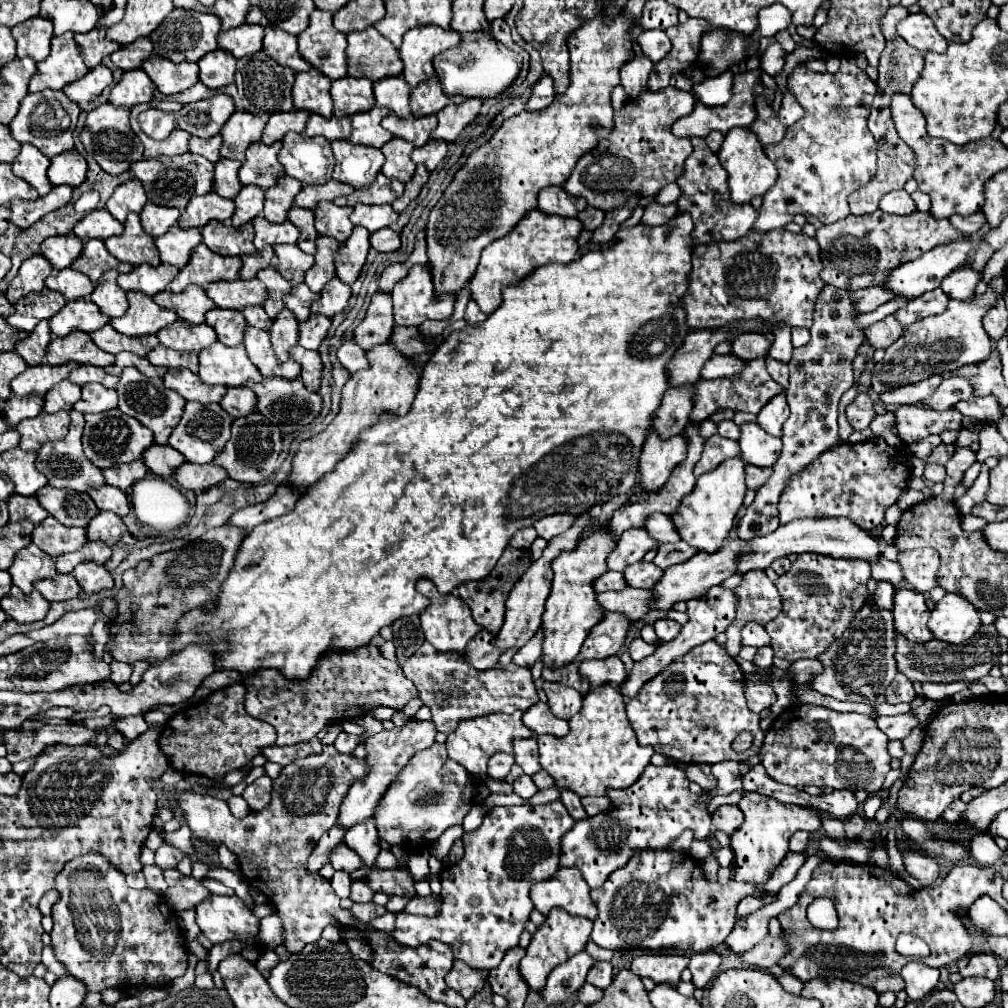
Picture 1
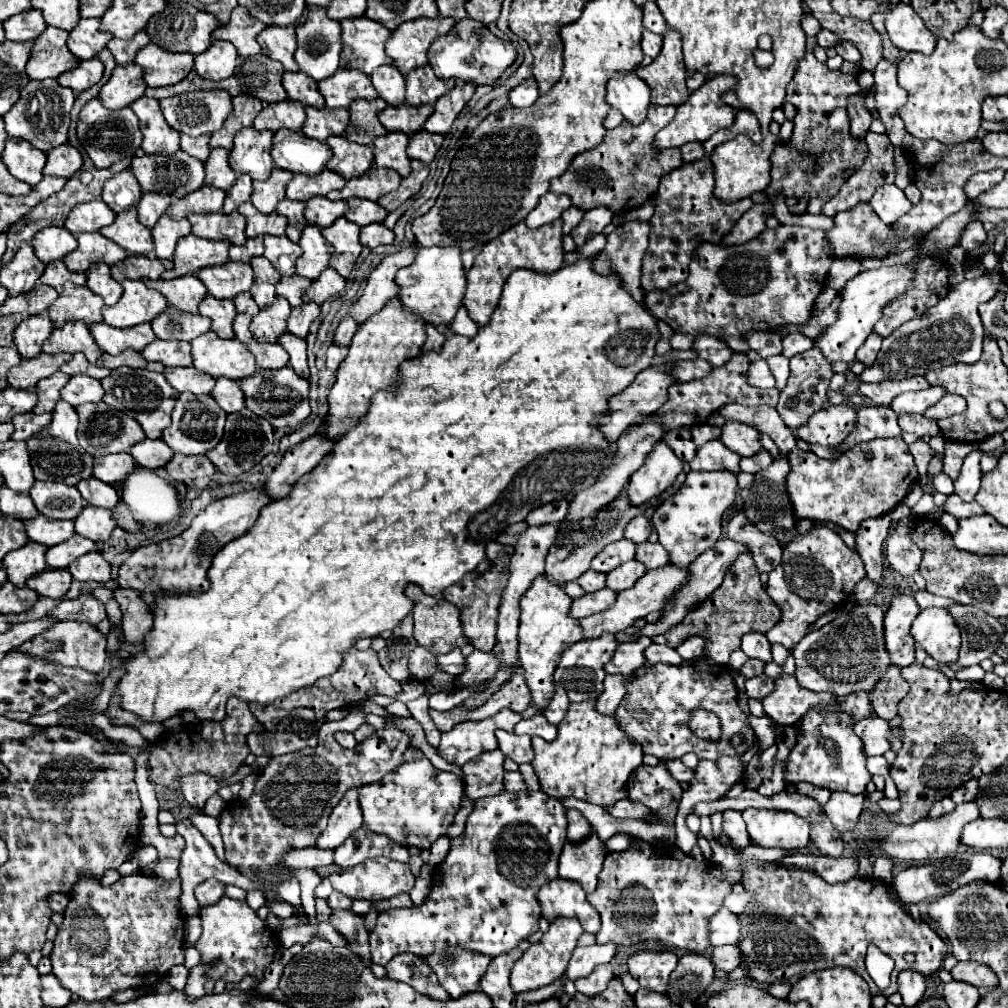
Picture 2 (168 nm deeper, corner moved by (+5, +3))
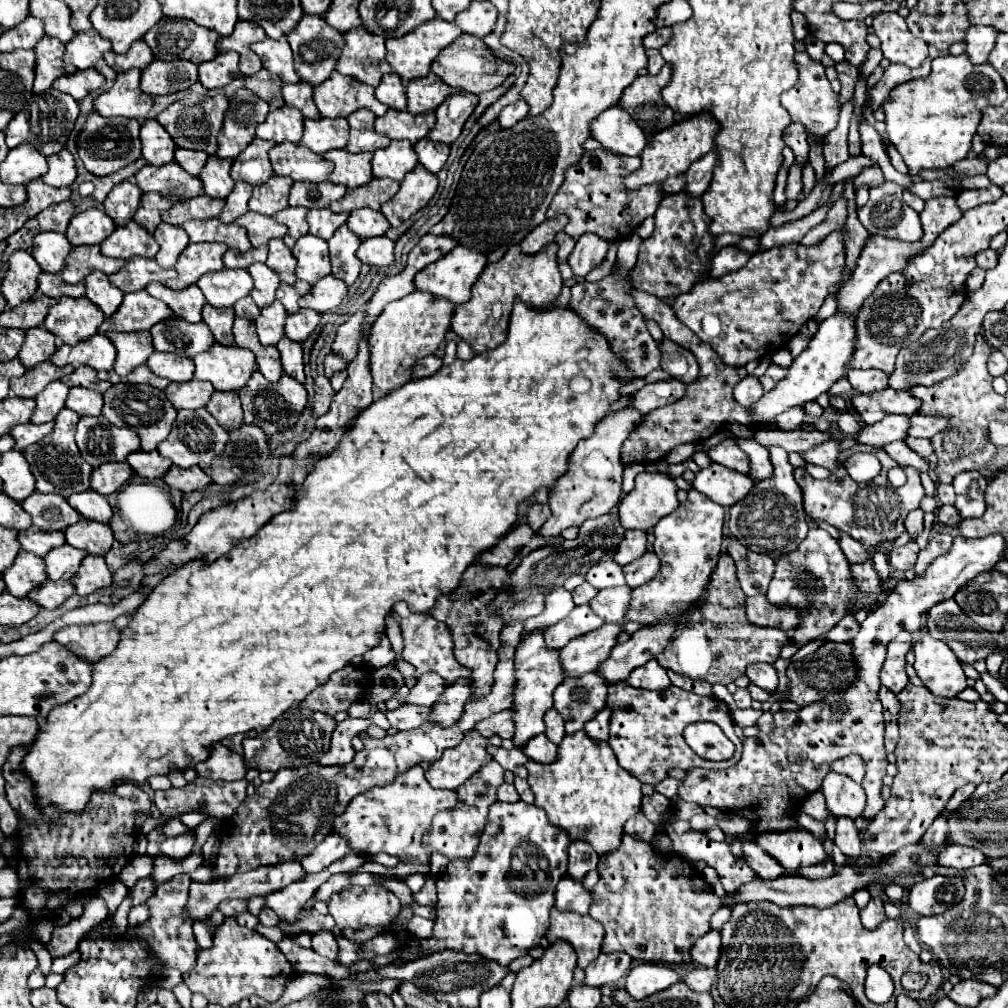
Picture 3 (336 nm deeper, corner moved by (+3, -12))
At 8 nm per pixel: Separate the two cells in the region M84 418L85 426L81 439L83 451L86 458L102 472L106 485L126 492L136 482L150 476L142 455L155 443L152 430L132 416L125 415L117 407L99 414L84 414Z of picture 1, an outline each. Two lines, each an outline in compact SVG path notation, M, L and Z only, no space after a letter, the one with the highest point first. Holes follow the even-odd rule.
M117 407L99 414L84 414L84 418L85 426L81 439L83 451L86 458L100 471L119 464L141 460L146 449L155 443L152 430L143 426L132 416L125 415Z
M142 459L119 464L116 467L106 468L101 472L106 480L106 485L119 488L125 492L139 480L150 476L149 469Z

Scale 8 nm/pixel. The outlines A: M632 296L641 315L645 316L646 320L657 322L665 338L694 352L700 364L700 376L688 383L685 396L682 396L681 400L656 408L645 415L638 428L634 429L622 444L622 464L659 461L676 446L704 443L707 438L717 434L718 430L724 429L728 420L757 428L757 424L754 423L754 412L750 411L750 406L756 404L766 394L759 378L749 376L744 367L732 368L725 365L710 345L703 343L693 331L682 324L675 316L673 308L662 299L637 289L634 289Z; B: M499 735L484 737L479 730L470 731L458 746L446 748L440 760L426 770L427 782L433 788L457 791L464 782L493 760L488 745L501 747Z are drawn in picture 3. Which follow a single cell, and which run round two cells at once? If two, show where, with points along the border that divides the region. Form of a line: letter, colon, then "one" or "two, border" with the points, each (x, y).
A: two, border (747, 374), (734, 386), (733, 397), (739, 403), (749, 407)
B: one

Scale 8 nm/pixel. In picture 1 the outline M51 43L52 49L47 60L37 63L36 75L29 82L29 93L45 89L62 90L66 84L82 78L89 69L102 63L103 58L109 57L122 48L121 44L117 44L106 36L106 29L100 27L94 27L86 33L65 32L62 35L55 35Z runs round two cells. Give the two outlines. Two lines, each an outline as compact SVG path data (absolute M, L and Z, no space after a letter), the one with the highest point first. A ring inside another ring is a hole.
M94 27L86 33L75 33L74 38L80 49L80 55L89 69L95 68L102 63L103 58L122 48L121 44L106 36L106 29L100 27Z
M75 33L55 35L47 60L37 63L36 75L29 82L29 93L45 89L62 90L89 72L74 38Z

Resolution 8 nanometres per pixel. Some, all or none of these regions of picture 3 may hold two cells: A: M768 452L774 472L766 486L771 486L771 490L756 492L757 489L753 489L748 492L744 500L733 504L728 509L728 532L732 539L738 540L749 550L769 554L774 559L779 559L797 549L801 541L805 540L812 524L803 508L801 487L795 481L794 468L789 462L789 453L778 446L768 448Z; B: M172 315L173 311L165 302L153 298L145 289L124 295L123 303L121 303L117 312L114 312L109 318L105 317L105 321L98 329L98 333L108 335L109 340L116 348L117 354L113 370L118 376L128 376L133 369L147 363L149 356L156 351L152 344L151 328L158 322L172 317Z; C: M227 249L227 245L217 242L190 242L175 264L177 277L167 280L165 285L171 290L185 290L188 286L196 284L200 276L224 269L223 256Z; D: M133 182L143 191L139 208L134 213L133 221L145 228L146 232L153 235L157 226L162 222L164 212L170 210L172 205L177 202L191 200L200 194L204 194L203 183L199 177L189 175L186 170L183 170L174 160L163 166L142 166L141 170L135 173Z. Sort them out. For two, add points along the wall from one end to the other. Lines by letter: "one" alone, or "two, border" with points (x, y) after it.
A: one
B: two, border (149, 331), (111, 330), (106, 333)
C: one
D: two, border (143, 193), (156, 192), (167, 198), (172, 204)

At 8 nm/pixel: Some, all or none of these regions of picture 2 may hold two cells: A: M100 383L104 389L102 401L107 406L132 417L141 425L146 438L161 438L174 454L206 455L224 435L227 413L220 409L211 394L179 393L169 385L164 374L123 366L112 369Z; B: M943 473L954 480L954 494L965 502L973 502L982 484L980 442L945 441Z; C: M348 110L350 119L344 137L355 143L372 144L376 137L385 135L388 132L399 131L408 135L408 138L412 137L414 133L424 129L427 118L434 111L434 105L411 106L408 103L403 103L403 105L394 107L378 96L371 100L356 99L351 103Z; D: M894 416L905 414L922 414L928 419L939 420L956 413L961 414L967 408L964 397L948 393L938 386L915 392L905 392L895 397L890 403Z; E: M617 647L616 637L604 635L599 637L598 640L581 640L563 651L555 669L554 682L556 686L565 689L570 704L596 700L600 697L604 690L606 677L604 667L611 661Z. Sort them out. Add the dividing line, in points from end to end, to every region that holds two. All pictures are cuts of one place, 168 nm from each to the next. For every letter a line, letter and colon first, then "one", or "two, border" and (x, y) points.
A: two, border (179, 393), (170, 412), (170, 422), (161, 432), (160, 437)
B: two, border (977, 450), (972, 450), (962, 460), (958, 474), (953, 479)
C: two, border (388, 104), (377, 114), (379, 122), (387, 132)
D: two, border (947, 393), (934, 404), (921, 413)
E: one

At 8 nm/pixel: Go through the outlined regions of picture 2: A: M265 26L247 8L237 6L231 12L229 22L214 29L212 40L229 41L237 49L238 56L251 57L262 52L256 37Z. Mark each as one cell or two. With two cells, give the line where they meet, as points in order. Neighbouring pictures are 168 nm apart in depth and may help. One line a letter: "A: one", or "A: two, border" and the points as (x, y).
A: one

